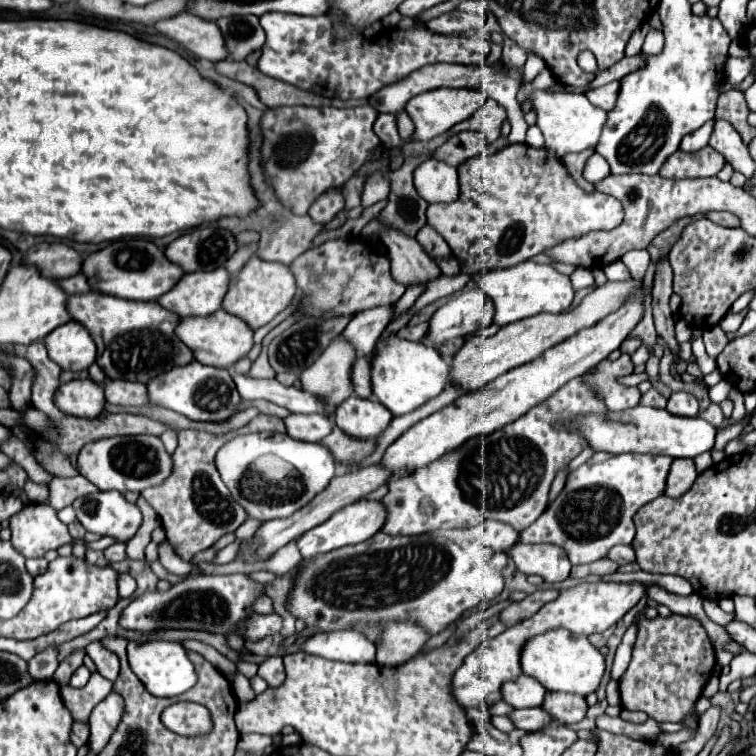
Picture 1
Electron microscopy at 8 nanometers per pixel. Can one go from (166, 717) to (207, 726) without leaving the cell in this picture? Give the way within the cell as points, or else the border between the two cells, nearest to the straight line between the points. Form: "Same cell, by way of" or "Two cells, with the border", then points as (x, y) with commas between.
Same cell, by way of (183, 730)

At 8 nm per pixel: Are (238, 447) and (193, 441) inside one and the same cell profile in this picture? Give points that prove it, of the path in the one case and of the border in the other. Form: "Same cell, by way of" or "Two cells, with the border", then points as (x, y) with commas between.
Two cells, with the border (227, 486), (224, 480), (221, 480), (220, 472), (217, 470), (217, 452), (234, 437), (250, 433), (275, 432)

